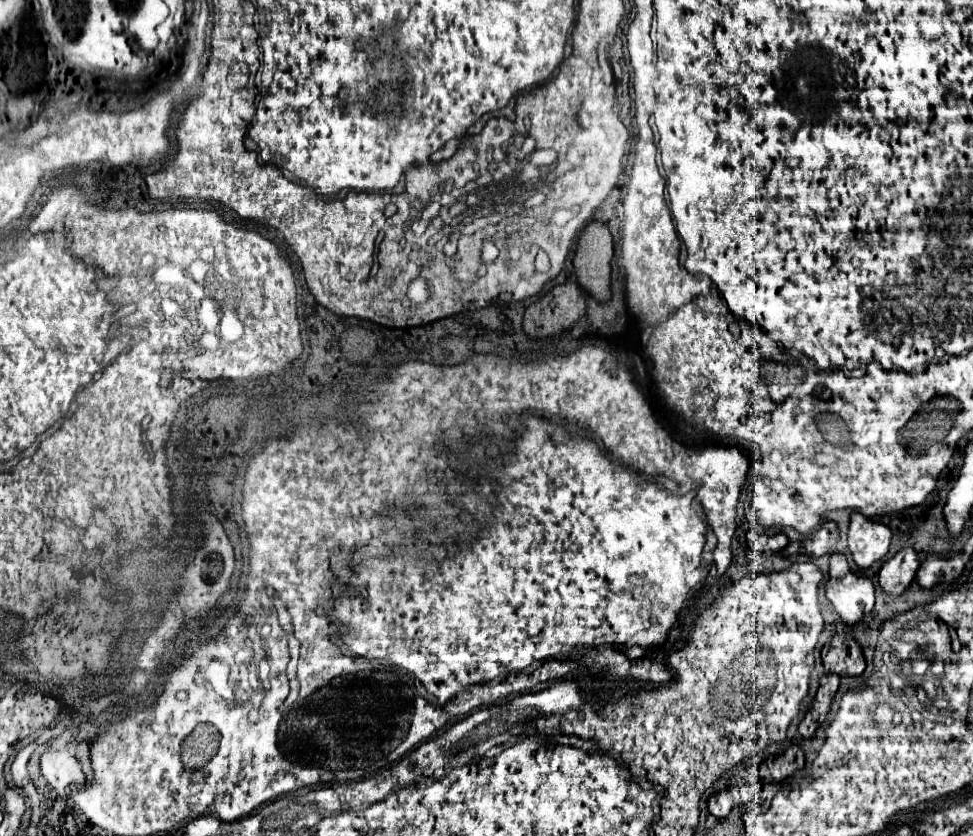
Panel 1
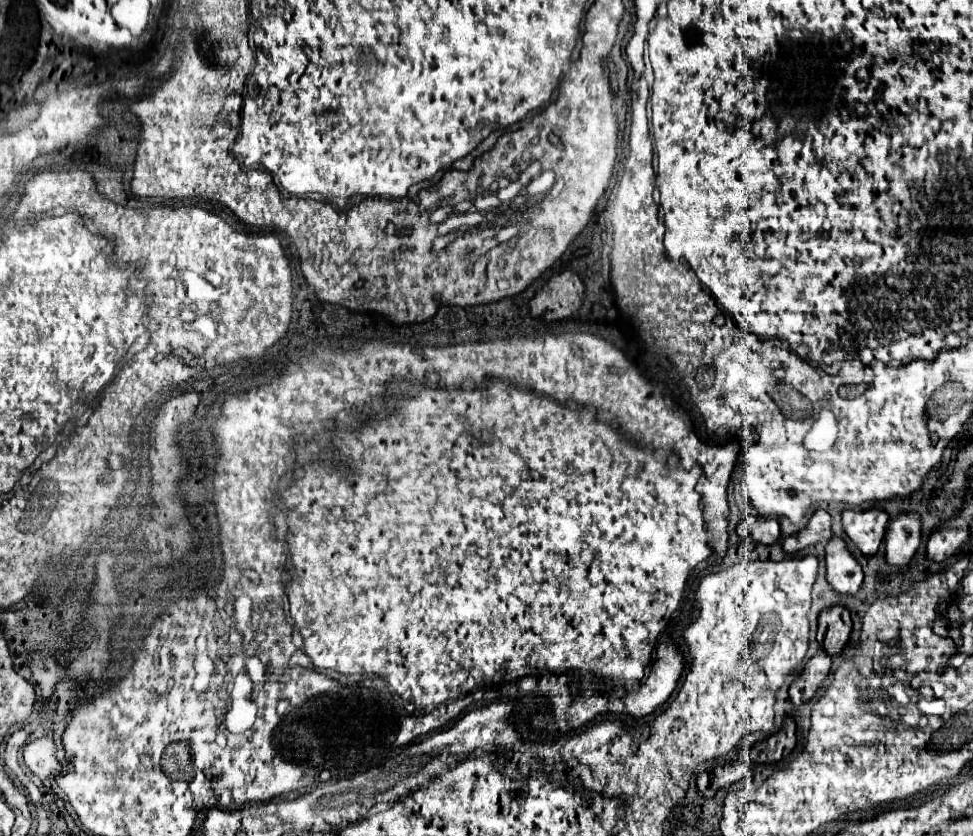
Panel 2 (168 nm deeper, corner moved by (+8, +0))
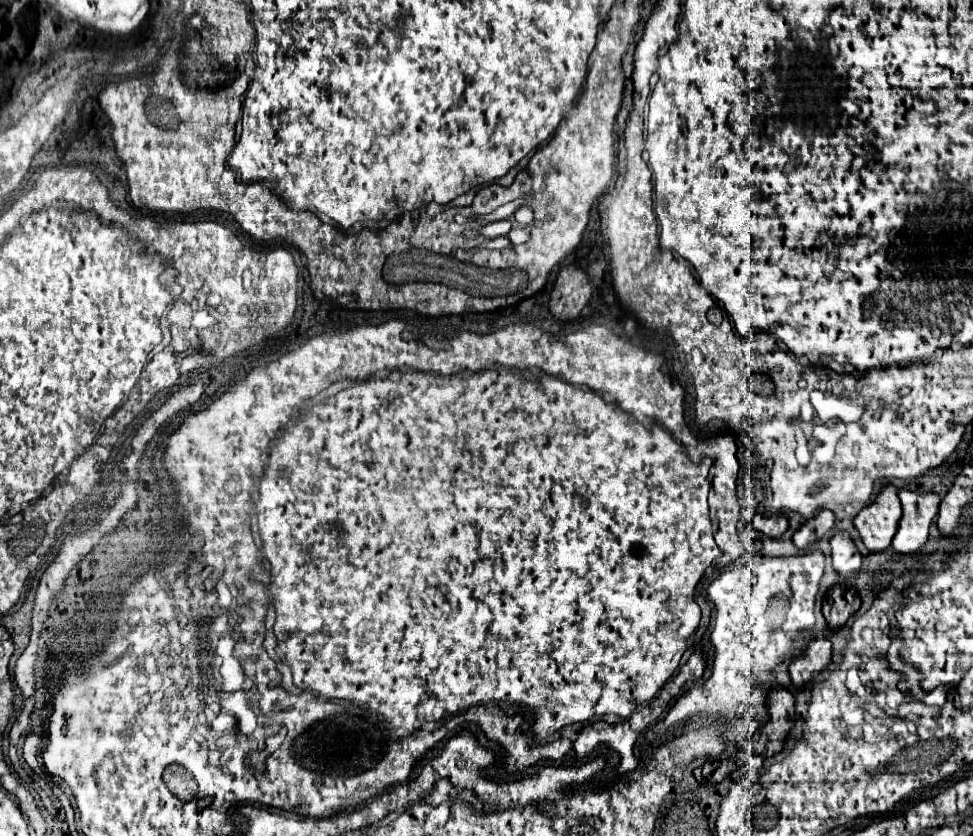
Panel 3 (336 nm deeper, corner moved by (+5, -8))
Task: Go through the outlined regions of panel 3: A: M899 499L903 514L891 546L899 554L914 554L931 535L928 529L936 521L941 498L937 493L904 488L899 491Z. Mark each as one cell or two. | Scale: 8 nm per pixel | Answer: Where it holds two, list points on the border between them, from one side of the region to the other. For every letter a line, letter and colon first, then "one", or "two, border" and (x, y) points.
A: one

